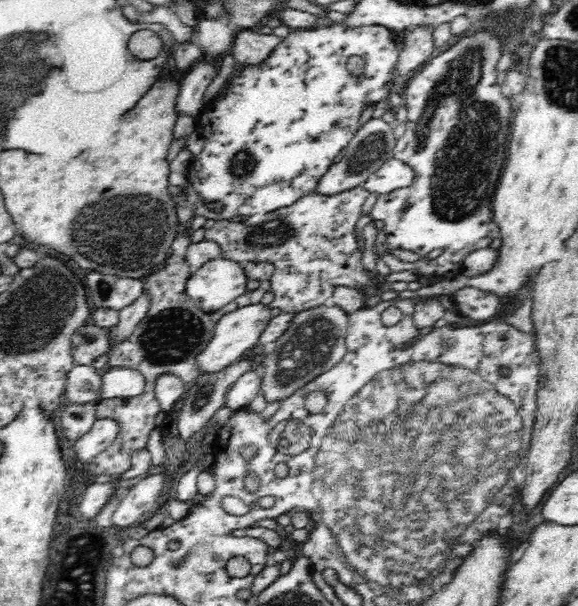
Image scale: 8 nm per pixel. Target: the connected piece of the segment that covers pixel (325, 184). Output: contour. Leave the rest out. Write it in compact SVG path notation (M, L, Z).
M374 116L369 119L359 129L359 133L355 133L355 137L349 141L346 153L342 159L331 165L329 171L321 177L317 192L322 194L336 194L363 186L363 183L371 175L381 169L381 165L394 158L394 147L397 145L397 137L395 137L393 130L394 126L383 120L381 116Z

